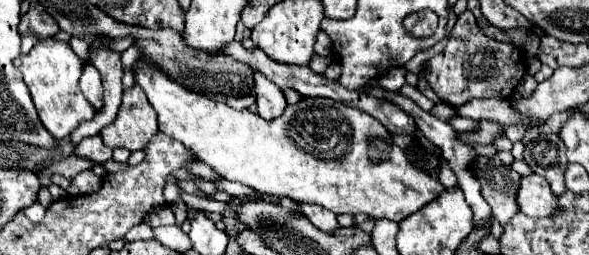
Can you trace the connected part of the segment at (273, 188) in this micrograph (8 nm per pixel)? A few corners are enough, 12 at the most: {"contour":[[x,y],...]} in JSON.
{"contour":[[170,79],[158,129],[228,181],[396,223],[446,187],[326,97],[266,121]]}

